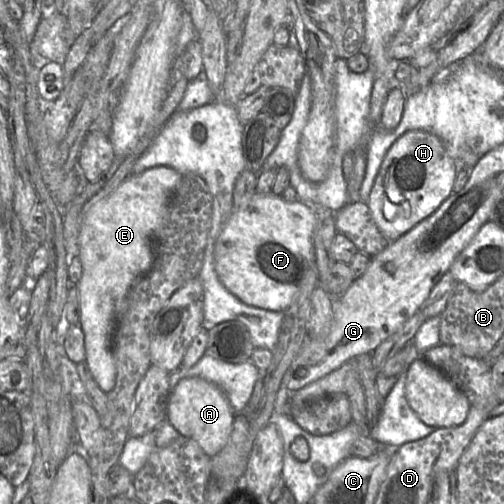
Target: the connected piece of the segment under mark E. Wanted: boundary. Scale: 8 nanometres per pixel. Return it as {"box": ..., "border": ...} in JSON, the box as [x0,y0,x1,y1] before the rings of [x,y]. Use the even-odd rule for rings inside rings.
{"box":[77,167,182,393],"border":[[[170,167],[150,168],[123,180],[115,191],[93,204],[85,214],[78,252],[83,268],[77,284],[79,324],[84,333],[85,362],[99,388],[106,393],[116,382],[112,337],[117,305],[133,283],[152,267],[154,235],[168,219],[169,199],[181,179],[182,175]]]}

